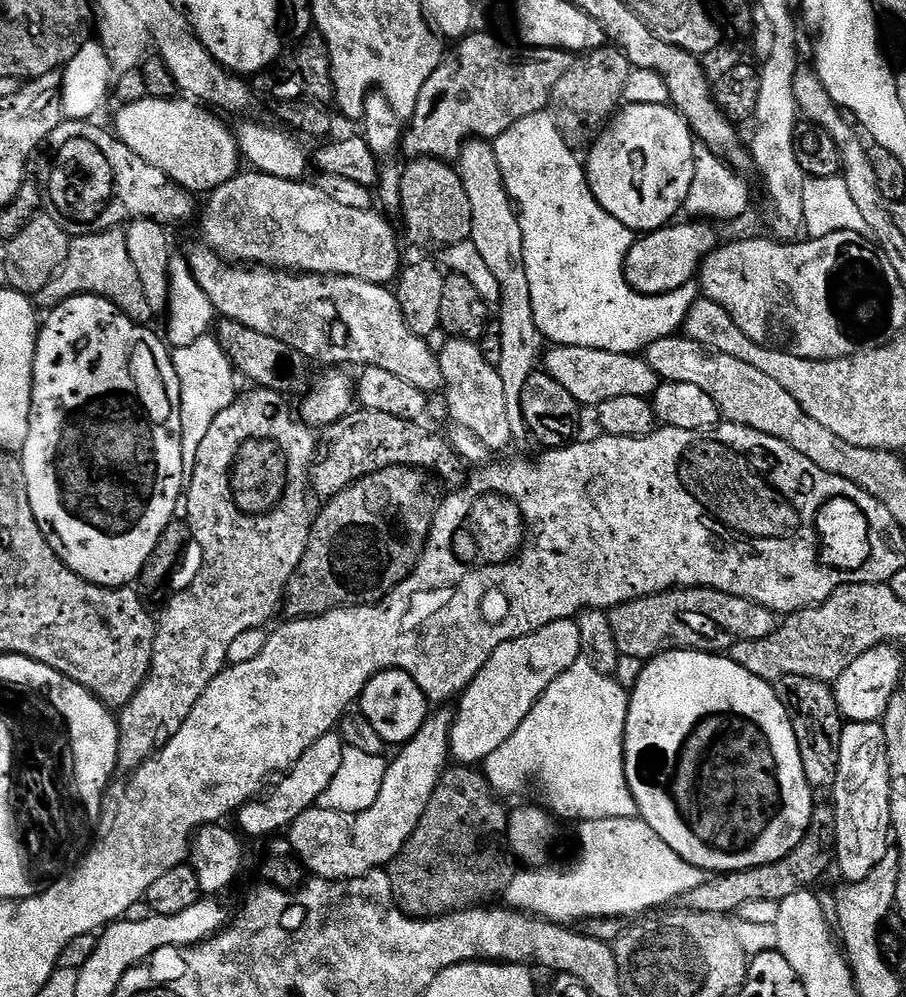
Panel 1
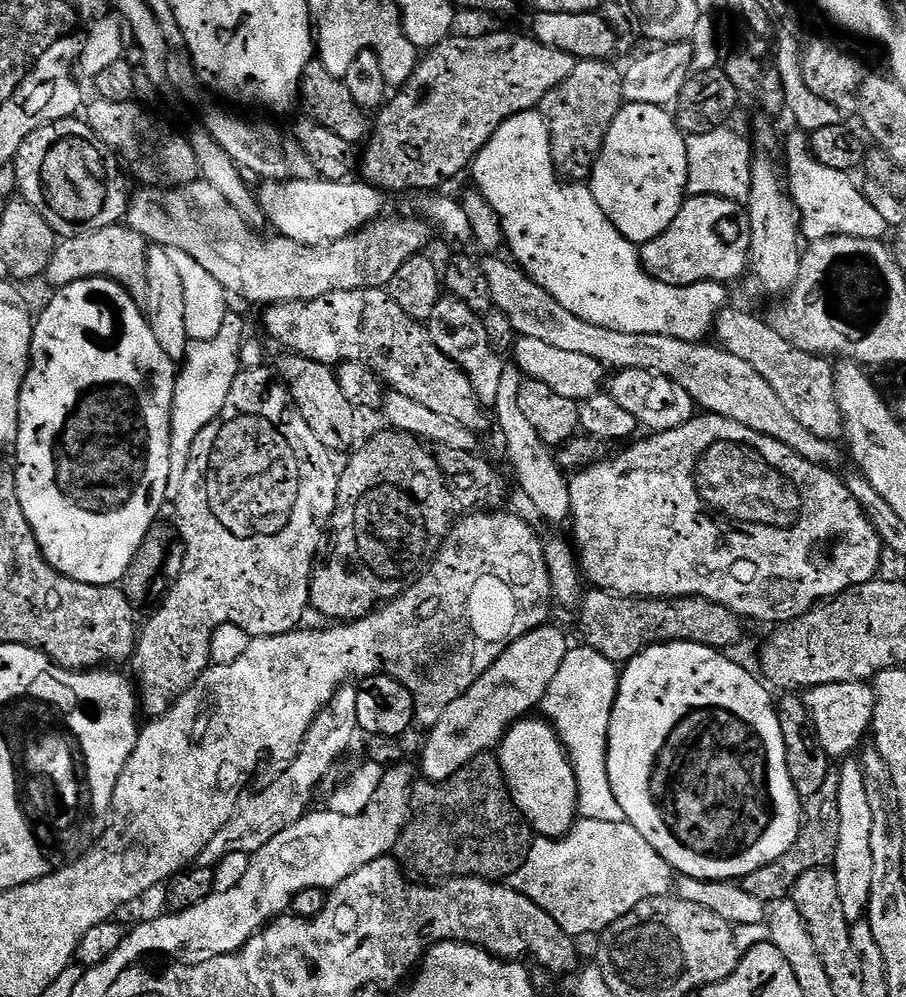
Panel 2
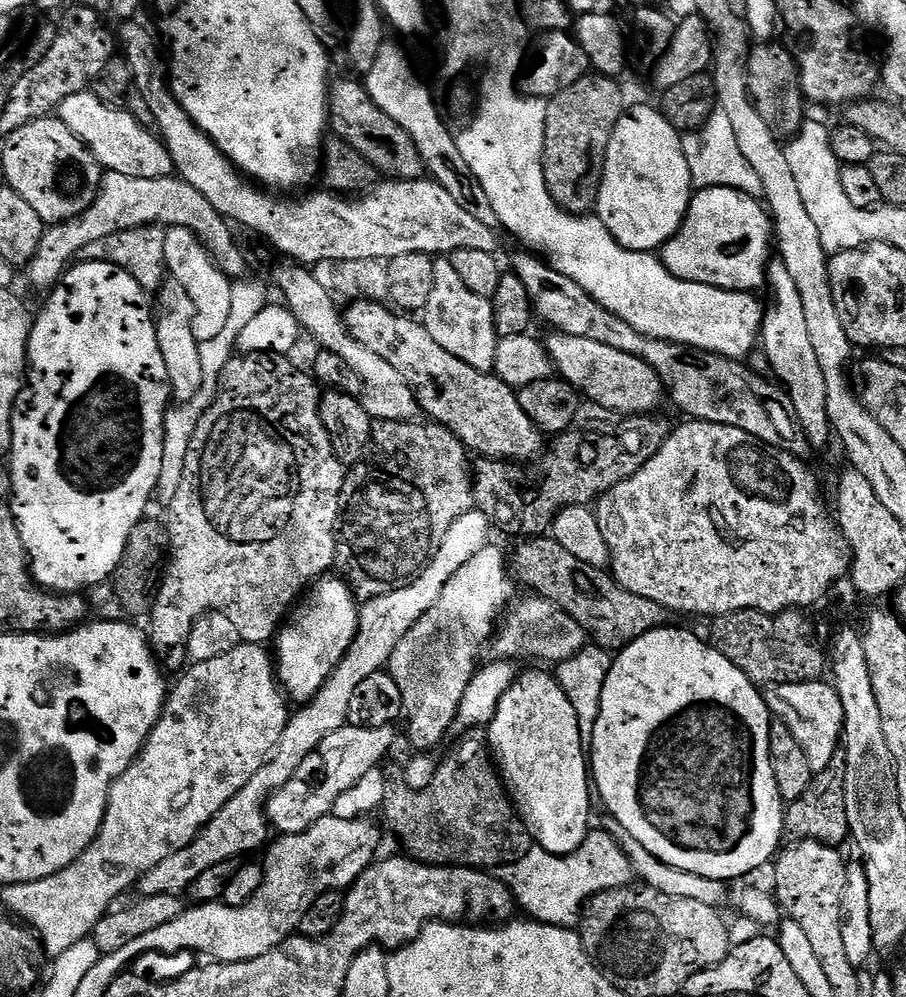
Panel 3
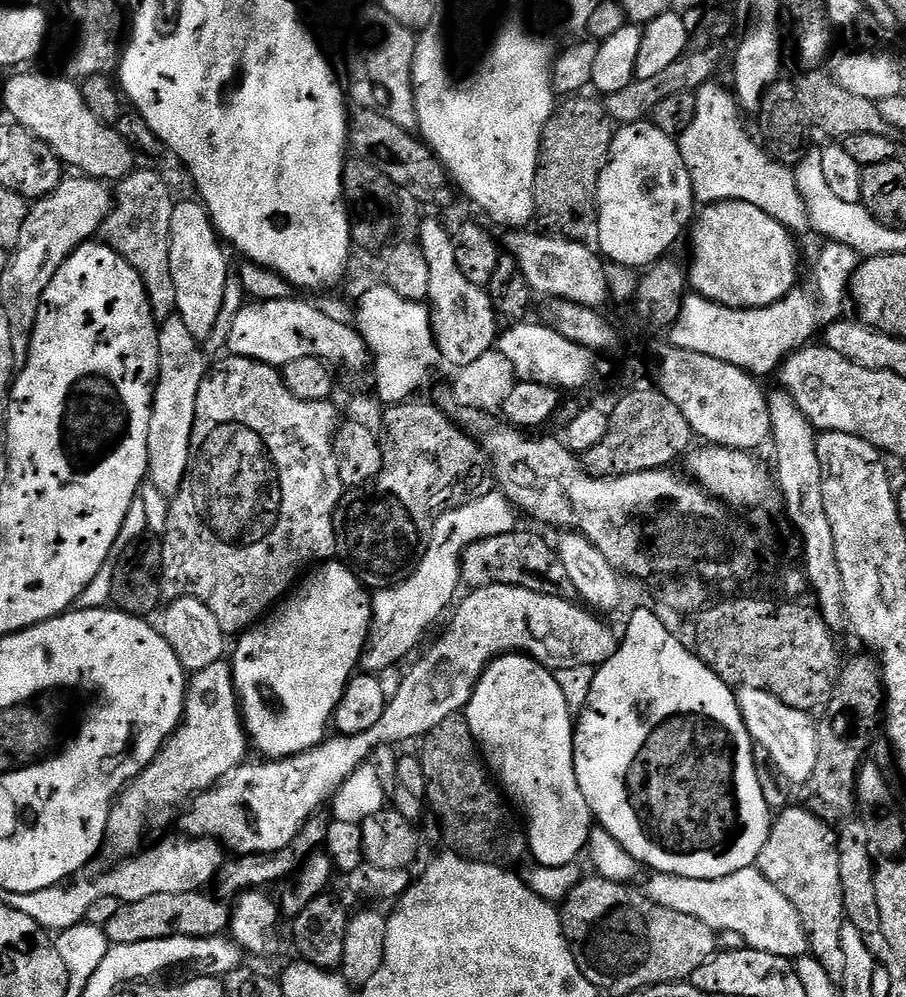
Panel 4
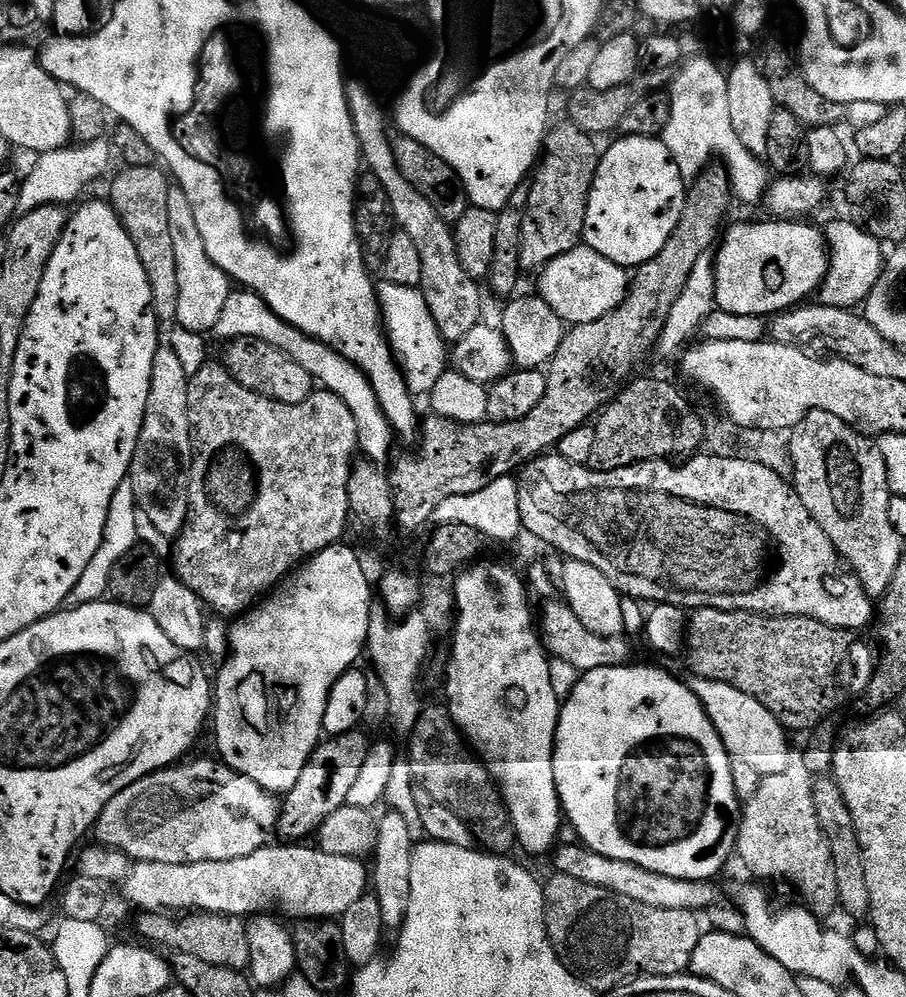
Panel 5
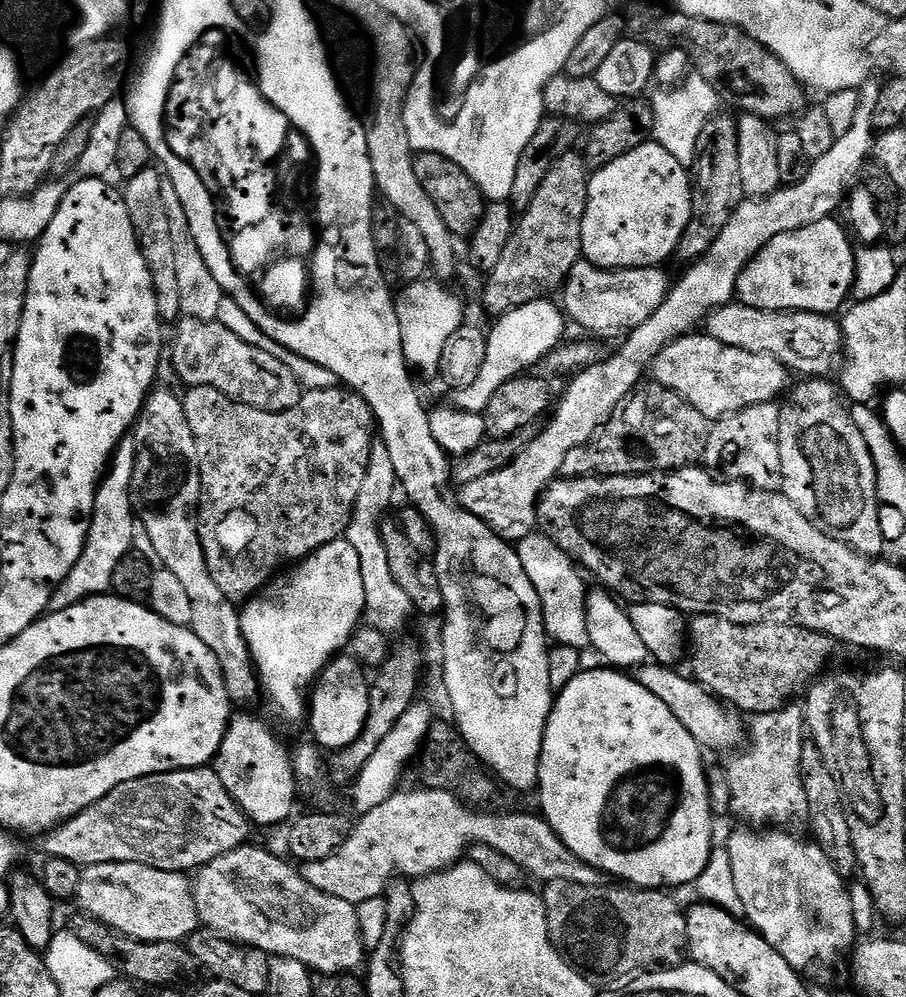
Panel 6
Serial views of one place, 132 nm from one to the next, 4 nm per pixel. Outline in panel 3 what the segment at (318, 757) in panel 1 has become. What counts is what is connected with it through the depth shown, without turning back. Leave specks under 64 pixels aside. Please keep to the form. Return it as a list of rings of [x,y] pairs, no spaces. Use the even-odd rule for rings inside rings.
[[[478,510],[462,514],[462,518],[458,518],[458,522],[450,526],[450,530],[446,530],[446,538],[442,538],[442,542],[432,555],[432,561],[420,571],[419,576],[412,579],[410,586],[394,590],[394,594],[382,594],[382,598],[365,600],[359,605],[360,621],[356,637],[350,650],[346,650],[342,662],[332,671],[332,677],[321,686],[316,697],[299,709],[300,713],[297,716],[295,713],[289,719],[286,730],[282,730],[282,738],[278,738],[272,755],[265,760],[262,770],[258,770],[258,774],[254,774],[254,778],[250,778],[250,782],[246,782],[246,786],[242,786],[242,790],[238,790],[238,794],[234,794],[234,798],[230,798],[230,802],[226,802],[226,806],[222,806],[222,810],[214,814],[212,821],[200,829],[194,842],[178,850],[178,854],[170,854],[170,858],[158,862],[154,870],[143,876],[138,885],[140,896],[180,896],[187,893],[190,882],[194,882],[198,874],[210,870],[210,866],[218,866],[218,862],[244,858],[240,856],[246,855],[247,852],[259,853],[265,847],[269,839],[268,832],[270,833],[269,825],[266,823],[268,799],[279,788],[286,786],[286,782],[290,782],[298,766],[302,766],[302,762],[315,752],[322,741],[330,738],[334,730],[348,724],[346,706],[350,706],[350,697],[354,694],[354,689],[361,682],[366,682],[370,674],[387,669],[388,659],[398,646],[398,642],[402,642],[410,626],[414,626],[414,622],[418,622],[418,618],[422,618],[422,614],[426,614],[430,606],[438,602],[446,582],[450,582],[450,578],[454,578],[454,574],[458,574],[458,570],[462,570],[462,566],[466,566],[466,562],[470,562],[470,558],[474,558],[478,550],[489,545],[488,528],[490,529],[490,521],[486,514]]]

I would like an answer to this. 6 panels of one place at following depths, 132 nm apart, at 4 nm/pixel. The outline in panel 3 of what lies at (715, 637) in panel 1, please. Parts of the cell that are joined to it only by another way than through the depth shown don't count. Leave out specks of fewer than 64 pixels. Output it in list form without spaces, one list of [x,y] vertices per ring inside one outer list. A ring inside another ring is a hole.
[[[528,538],[510,556],[510,572],[517,585],[525,584],[529,593],[554,602],[561,612],[570,614],[578,626],[582,626],[585,637],[592,640],[597,649],[619,650],[630,646],[642,634],[669,623],[667,608],[650,602],[650,598],[638,598],[616,583],[607,571],[578,562],[570,550],[566,550],[557,540],[551,538]]]

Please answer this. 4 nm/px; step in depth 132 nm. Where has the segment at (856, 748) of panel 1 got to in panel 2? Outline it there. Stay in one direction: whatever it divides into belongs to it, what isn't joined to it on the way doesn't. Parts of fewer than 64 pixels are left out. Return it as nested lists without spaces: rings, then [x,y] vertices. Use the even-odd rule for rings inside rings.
[[[848,758],[841,764],[844,765],[841,766],[840,773],[838,773],[840,837],[838,838],[838,854],[834,871],[838,878],[838,895],[842,901],[842,910],[849,924],[853,925],[865,919],[870,898],[870,884],[873,881],[873,851],[870,850],[871,814],[859,759]]]

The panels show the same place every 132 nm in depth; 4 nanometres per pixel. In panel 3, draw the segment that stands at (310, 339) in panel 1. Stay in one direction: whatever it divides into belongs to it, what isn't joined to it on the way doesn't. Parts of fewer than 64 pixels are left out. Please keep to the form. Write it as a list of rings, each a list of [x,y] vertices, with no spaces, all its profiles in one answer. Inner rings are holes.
[[[357,299],[347,306],[349,308],[343,313],[343,322],[347,325],[349,334],[386,362],[390,362],[416,393],[423,415],[428,415],[425,417],[431,418],[443,428],[450,429],[465,448],[473,453],[480,452],[476,454],[481,457],[505,462],[520,462],[518,460],[528,460],[539,454],[542,433],[534,422],[530,422],[526,410],[522,410],[519,395],[509,384],[503,384],[494,374],[479,372],[474,370],[474,366],[466,366],[466,362],[462,362],[462,358],[454,358],[450,350],[442,350],[442,346],[438,346],[438,342],[430,338],[419,319],[409,318],[383,303],[372,303],[366,299]]]

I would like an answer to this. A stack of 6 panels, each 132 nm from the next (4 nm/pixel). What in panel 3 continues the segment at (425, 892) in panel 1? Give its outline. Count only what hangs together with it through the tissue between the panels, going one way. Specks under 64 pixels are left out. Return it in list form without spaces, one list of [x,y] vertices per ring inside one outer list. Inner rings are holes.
[[[464,740],[437,767],[430,786],[421,792],[408,789],[403,778],[385,779],[382,789],[383,823],[396,832],[404,843],[403,851],[420,864],[431,864],[433,868],[478,868],[495,870],[518,862],[534,845],[527,826],[521,820],[516,807],[504,786],[501,775],[486,747],[485,741]]]

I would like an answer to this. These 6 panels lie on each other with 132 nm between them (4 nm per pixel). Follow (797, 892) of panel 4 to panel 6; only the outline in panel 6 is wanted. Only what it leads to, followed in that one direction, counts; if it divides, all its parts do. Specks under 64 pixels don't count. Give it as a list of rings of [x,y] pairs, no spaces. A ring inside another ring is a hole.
[[[785,703],[783,708],[775,712],[753,715],[746,728],[750,739],[743,750],[729,755],[726,760],[728,792],[732,795],[732,812],[748,826],[792,826],[788,824],[804,824],[808,818],[806,802],[806,786],[802,786],[802,750],[806,743],[806,721],[804,710],[799,703]]]

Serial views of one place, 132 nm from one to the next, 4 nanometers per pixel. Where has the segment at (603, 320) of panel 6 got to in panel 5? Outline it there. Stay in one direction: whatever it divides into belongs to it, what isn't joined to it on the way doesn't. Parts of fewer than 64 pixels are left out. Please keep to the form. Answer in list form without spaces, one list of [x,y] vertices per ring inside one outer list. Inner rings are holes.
[[[587,246],[575,248],[554,258],[546,267],[539,269],[538,276],[538,295],[568,326],[594,322],[613,312],[628,296],[630,283],[629,269],[619,268],[614,262],[610,262],[610,258],[602,258],[602,254]]]

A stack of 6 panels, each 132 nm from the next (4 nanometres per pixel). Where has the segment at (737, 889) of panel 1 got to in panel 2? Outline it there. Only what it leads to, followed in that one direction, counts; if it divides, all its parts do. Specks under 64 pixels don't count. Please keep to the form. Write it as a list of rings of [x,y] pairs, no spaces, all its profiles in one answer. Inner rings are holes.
[[[829,778],[814,794],[803,801],[800,833],[794,846],[790,846],[790,850],[786,850],[786,854],[782,854],[782,858],[746,874],[742,878],[742,886],[746,890],[746,894],[758,898],[766,906],[771,906],[780,900],[791,897],[798,878],[802,878],[802,874],[806,874],[806,870],[832,868],[835,865],[838,854],[838,838],[840,837],[839,785],[839,779]]]

